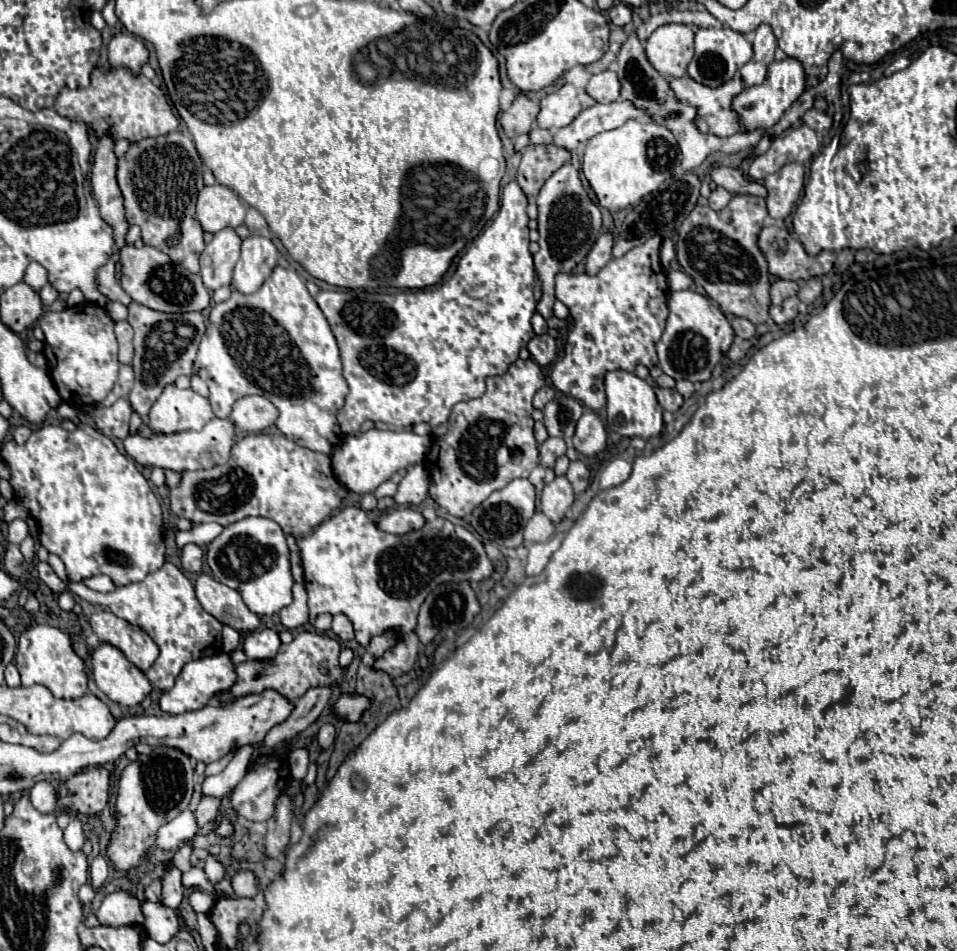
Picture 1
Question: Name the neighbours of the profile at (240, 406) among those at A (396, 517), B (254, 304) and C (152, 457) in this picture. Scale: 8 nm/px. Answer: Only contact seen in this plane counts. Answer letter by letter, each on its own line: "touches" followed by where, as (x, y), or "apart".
A: apart
B: touches (260, 396)
C: touches (232, 424)

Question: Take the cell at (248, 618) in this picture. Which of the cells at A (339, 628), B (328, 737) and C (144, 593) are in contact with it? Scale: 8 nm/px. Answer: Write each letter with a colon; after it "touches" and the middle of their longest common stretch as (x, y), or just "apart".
A: apart
B: apart
C: touches (202, 606)

